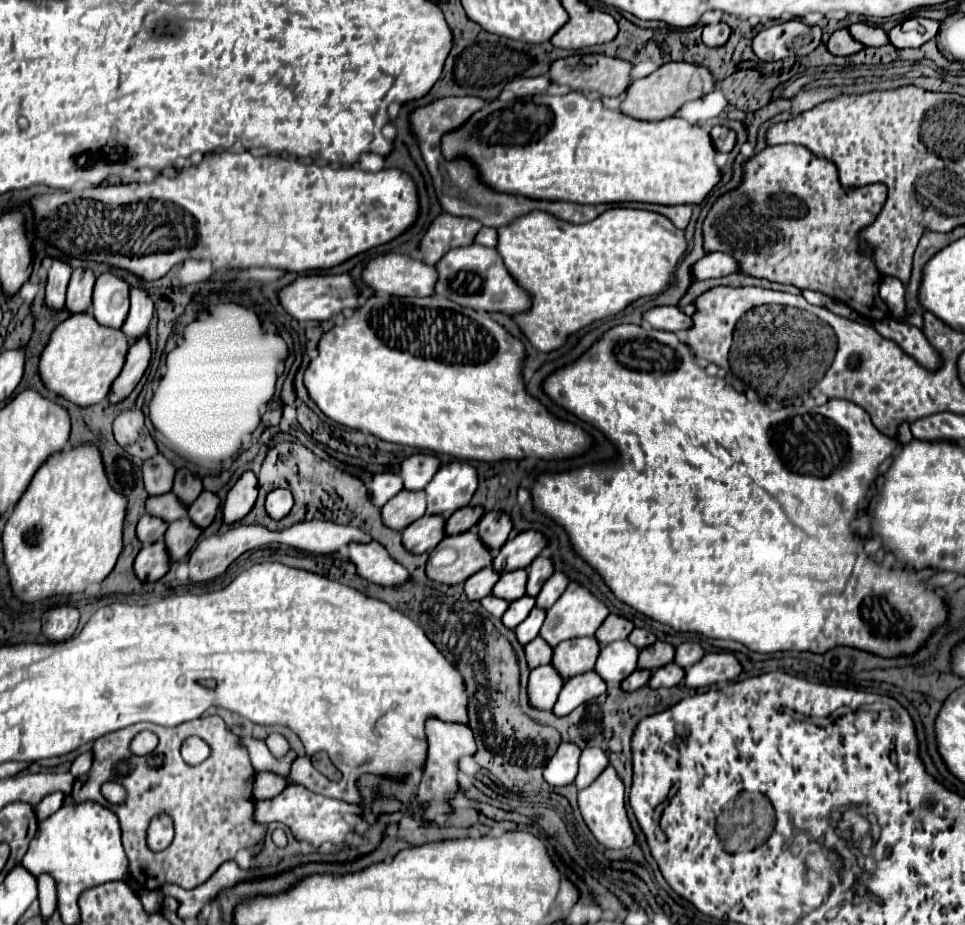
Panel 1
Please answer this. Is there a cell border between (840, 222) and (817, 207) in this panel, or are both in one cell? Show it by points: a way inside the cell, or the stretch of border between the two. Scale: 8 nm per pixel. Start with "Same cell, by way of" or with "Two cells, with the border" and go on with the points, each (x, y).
Same cell, by way of (826, 221)

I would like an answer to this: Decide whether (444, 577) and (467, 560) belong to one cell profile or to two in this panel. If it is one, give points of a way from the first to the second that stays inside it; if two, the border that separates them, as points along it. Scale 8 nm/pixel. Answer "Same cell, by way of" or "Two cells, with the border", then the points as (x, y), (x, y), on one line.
Same cell, by way of (457, 566)

